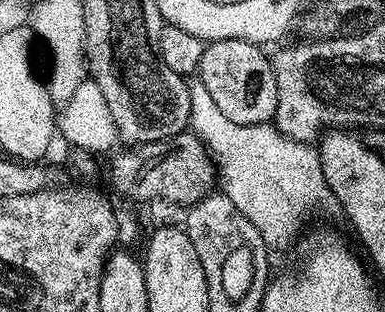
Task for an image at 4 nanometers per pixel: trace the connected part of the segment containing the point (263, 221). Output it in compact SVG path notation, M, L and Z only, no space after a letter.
M200 77L190 78L188 85L191 131L215 157L220 190L231 197L235 209L259 229L259 237L263 237L266 247L283 246L285 239L293 239L300 233L308 211L331 203L320 150L279 133L272 123L235 125L235 121L227 121L227 117L219 113Z

